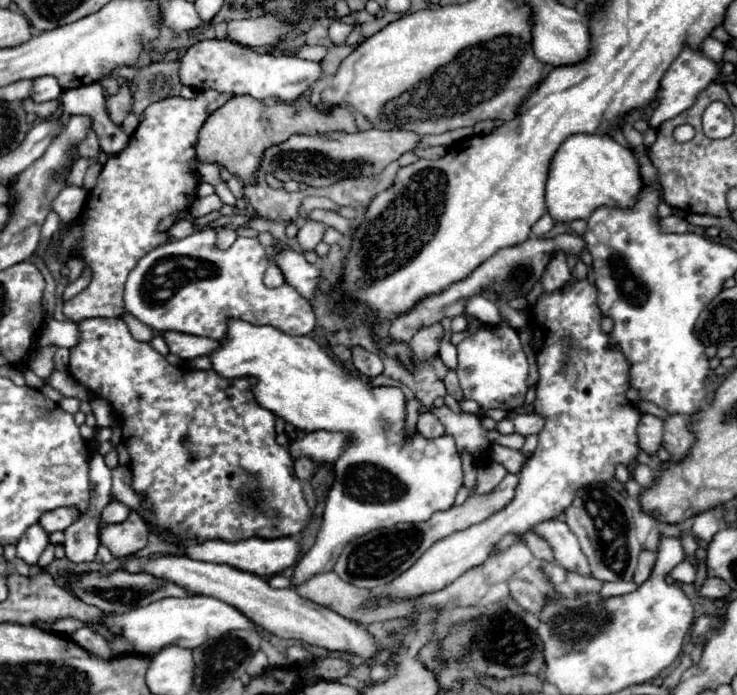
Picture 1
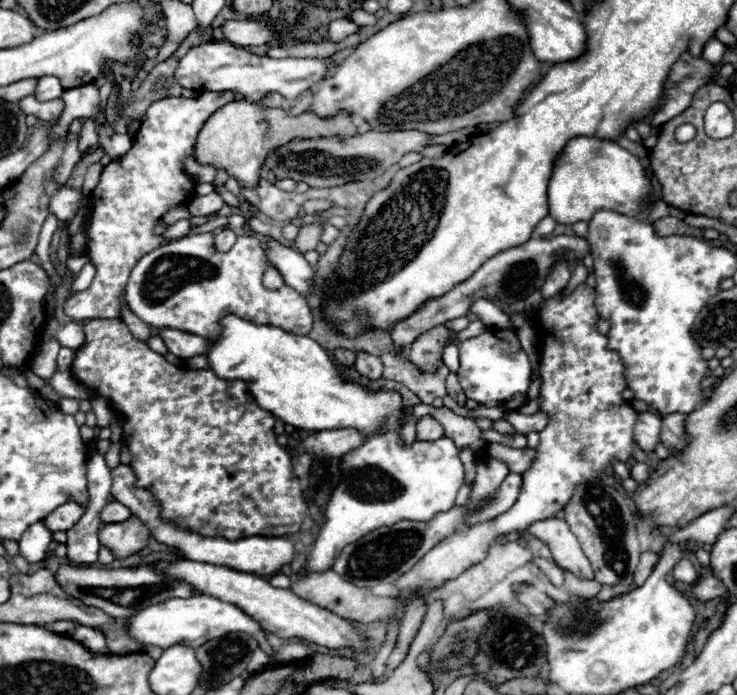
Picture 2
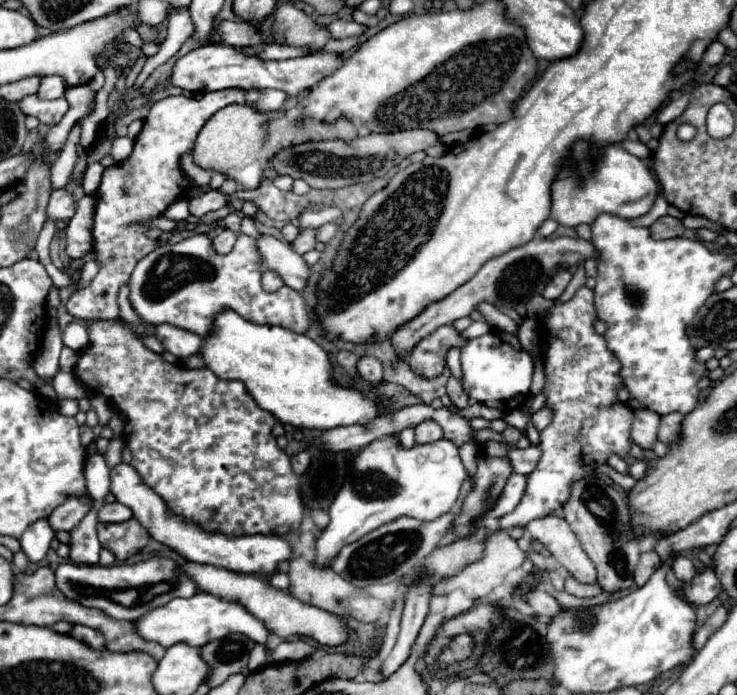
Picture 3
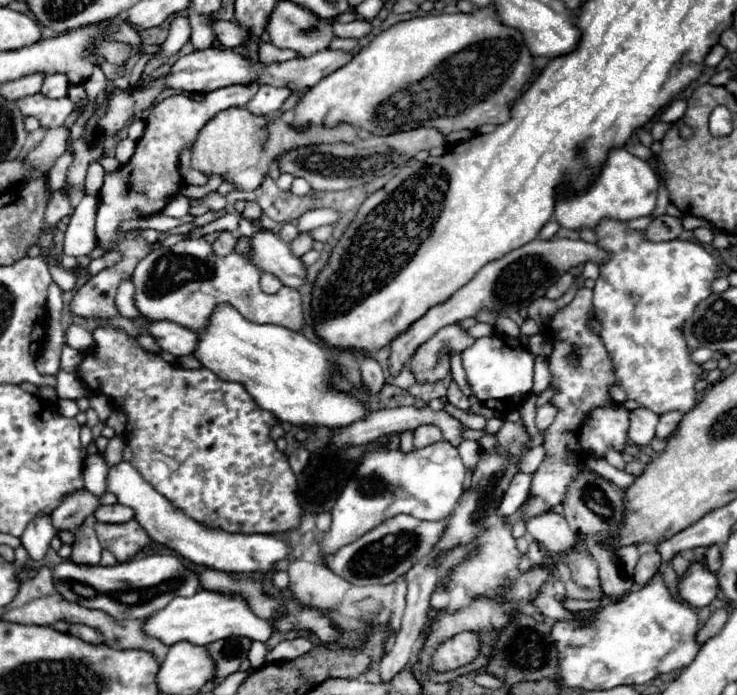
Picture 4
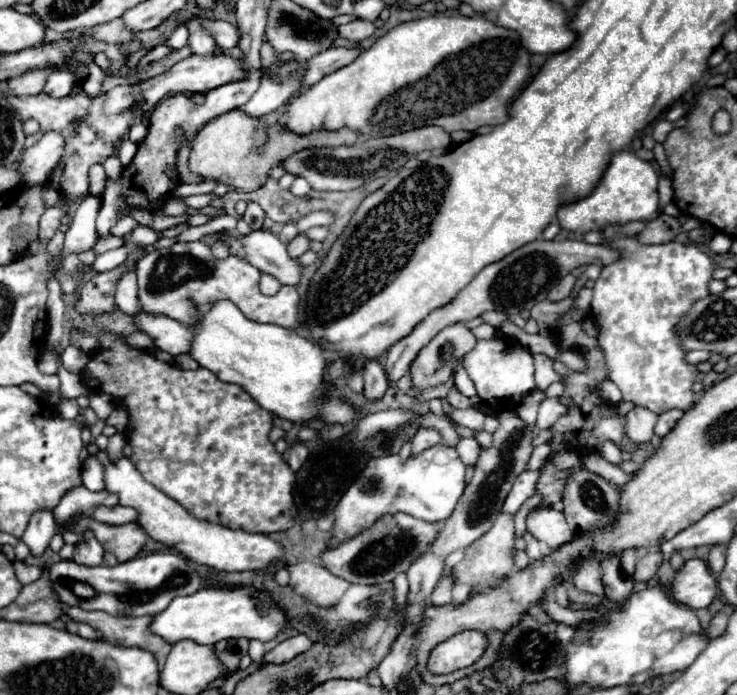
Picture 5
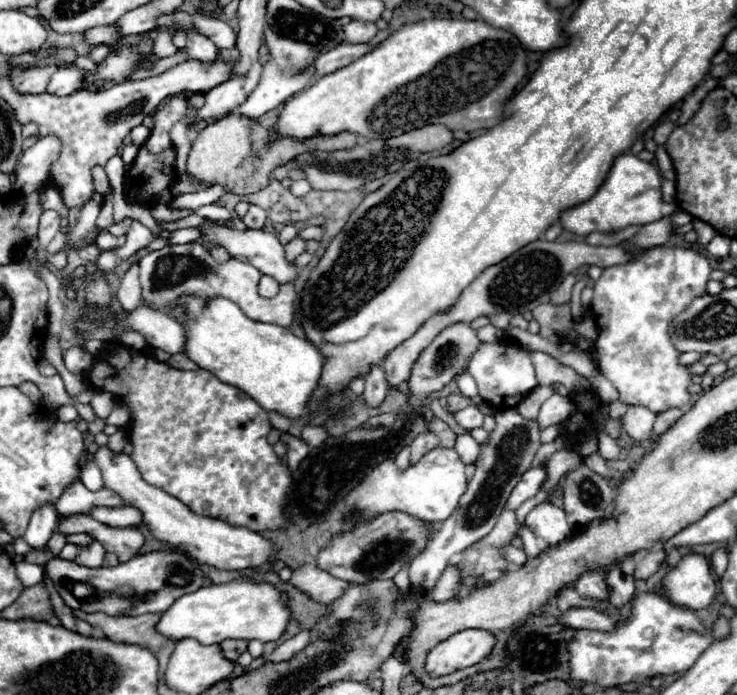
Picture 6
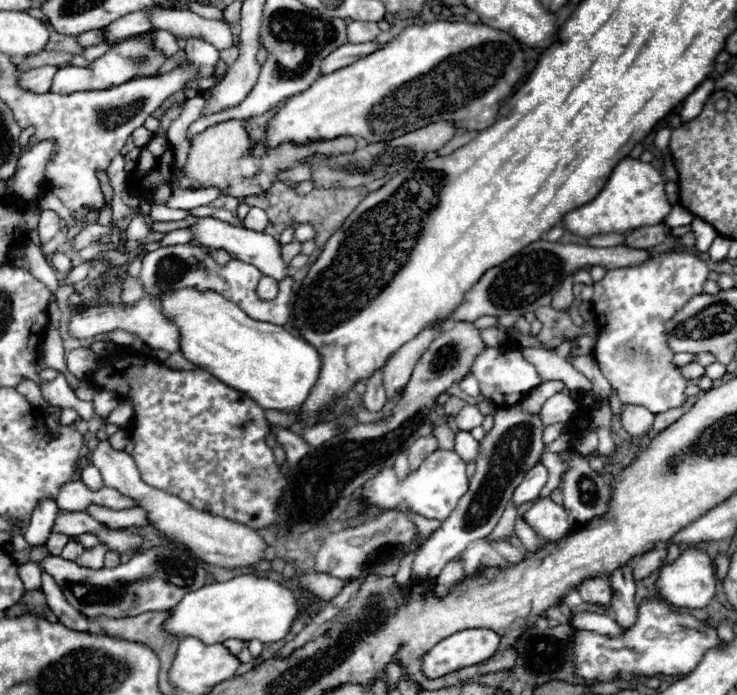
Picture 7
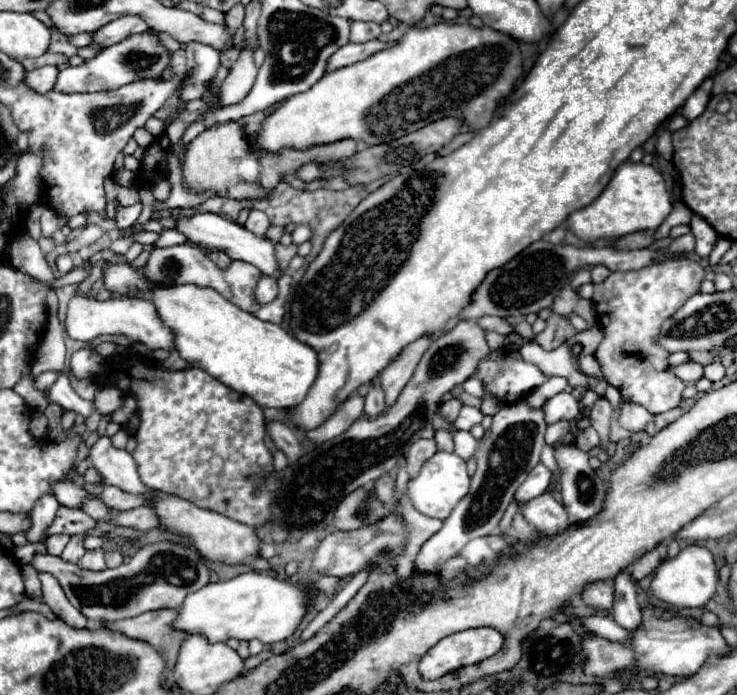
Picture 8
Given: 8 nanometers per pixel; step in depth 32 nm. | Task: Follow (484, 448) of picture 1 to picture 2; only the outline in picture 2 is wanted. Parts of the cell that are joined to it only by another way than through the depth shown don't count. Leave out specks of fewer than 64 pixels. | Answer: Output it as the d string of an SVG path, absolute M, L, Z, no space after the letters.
M418 404L418 406L414 406L410 412L408 412L408 410L402 412L400 424L404 426L406 420L408 420L408 416L412 416L412 414L414 414L418 420L424 418L424 416L436 418L436 420L444 426L444 434L446 434L448 438L452 438L458 448L470 446L470 448L474 448L474 450L478 450L478 452L484 452L482 446L486 446L486 442L480 440L480 428L474 424L474 418L458 416L458 414L454 414L452 410L448 410L448 408L444 408L444 406L442 406L442 408L434 408L434 406Z

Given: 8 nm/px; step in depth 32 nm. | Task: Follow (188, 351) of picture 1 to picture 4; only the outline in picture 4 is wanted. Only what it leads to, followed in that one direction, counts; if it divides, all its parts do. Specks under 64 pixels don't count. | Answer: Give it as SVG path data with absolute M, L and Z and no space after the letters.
M140 316L140 320L144 322L144 328L150 332L150 336L158 340L158 346L162 350L174 354L176 358L194 352L198 340L198 334L194 330L188 330L170 320L148 320L144 316Z

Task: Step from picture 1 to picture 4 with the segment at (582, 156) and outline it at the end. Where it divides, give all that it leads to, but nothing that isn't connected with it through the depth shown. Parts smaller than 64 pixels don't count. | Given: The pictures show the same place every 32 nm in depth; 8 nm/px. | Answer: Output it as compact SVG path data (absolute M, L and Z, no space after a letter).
M616 148L608 154L608 160L600 176L596 178L596 182L590 184L586 192L574 194L568 198L560 198L558 194L554 220L562 228L568 228L568 230L582 230L582 228L592 230L604 218L628 222L628 220L636 220L642 216L652 216L656 208L656 196L658 196L658 176L652 170L652 166L624 148Z

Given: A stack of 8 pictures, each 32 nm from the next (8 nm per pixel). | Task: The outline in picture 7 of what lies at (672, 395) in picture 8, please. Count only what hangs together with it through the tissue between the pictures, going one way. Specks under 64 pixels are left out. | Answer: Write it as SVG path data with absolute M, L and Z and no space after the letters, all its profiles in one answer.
M674 250L666 254L654 254L646 264L636 268L608 270L608 274L594 284L592 308L596 314L596 322L600 326L598 346L594 356L604 377L612 388L618 390L618 398L624 404L640 404L648 408L652 414L666 412L670 408L682 406L688 398L684 396L684 388L688 380L672 364L674 352L668 348L664 340L664 324L694 296L702 292L702 286L708 278L708 266L700 256L694 256L686 250Z

